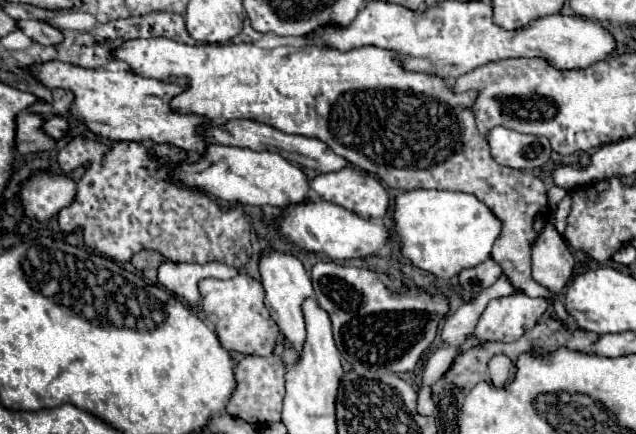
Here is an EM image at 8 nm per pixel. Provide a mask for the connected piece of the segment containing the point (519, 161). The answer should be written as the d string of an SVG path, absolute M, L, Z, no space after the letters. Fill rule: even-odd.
M503 126L493 128L487 136L487 142L491 146L493 158L509 168L533 170L551 158L551 146L547 138L521 134Z

